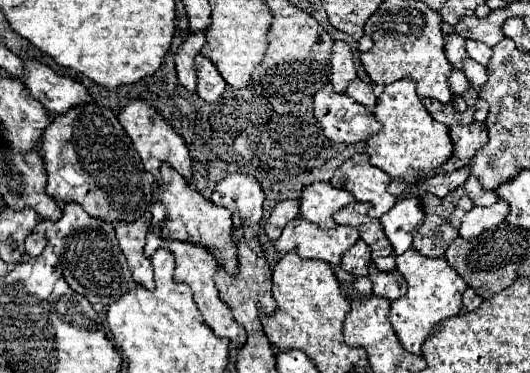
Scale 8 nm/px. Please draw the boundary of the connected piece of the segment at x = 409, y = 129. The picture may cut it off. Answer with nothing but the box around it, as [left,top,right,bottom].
[367,78,455,198]

